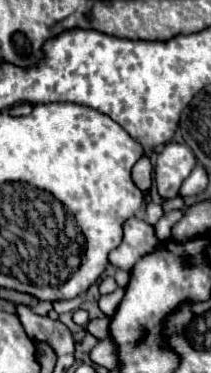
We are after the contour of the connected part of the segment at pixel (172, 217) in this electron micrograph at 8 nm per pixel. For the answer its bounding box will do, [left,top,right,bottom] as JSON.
[154,210,182,240]

